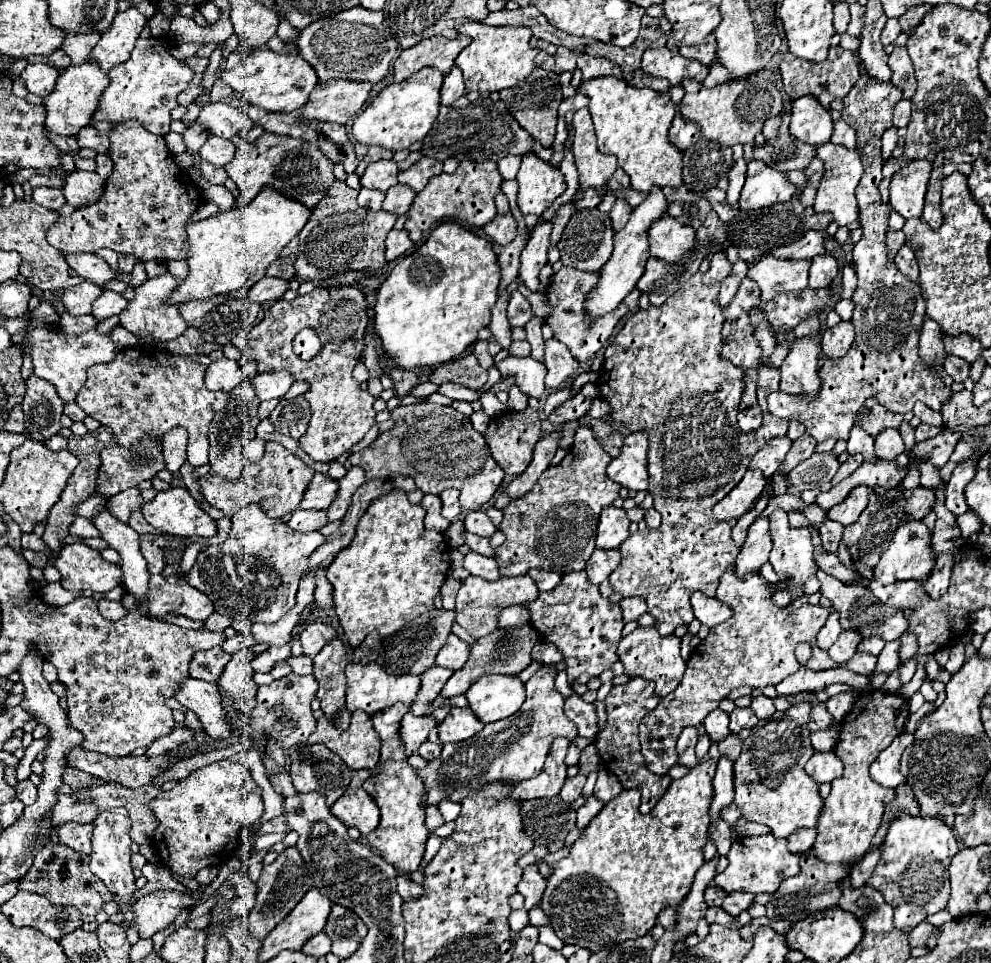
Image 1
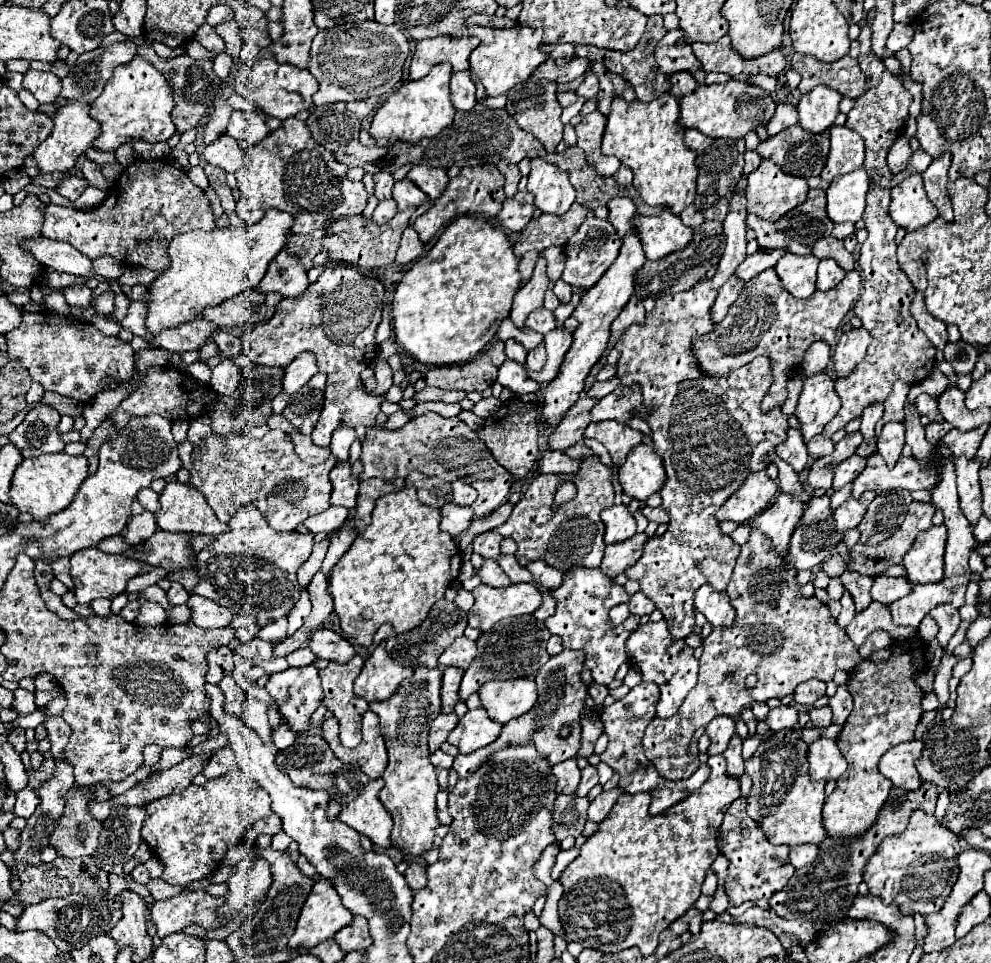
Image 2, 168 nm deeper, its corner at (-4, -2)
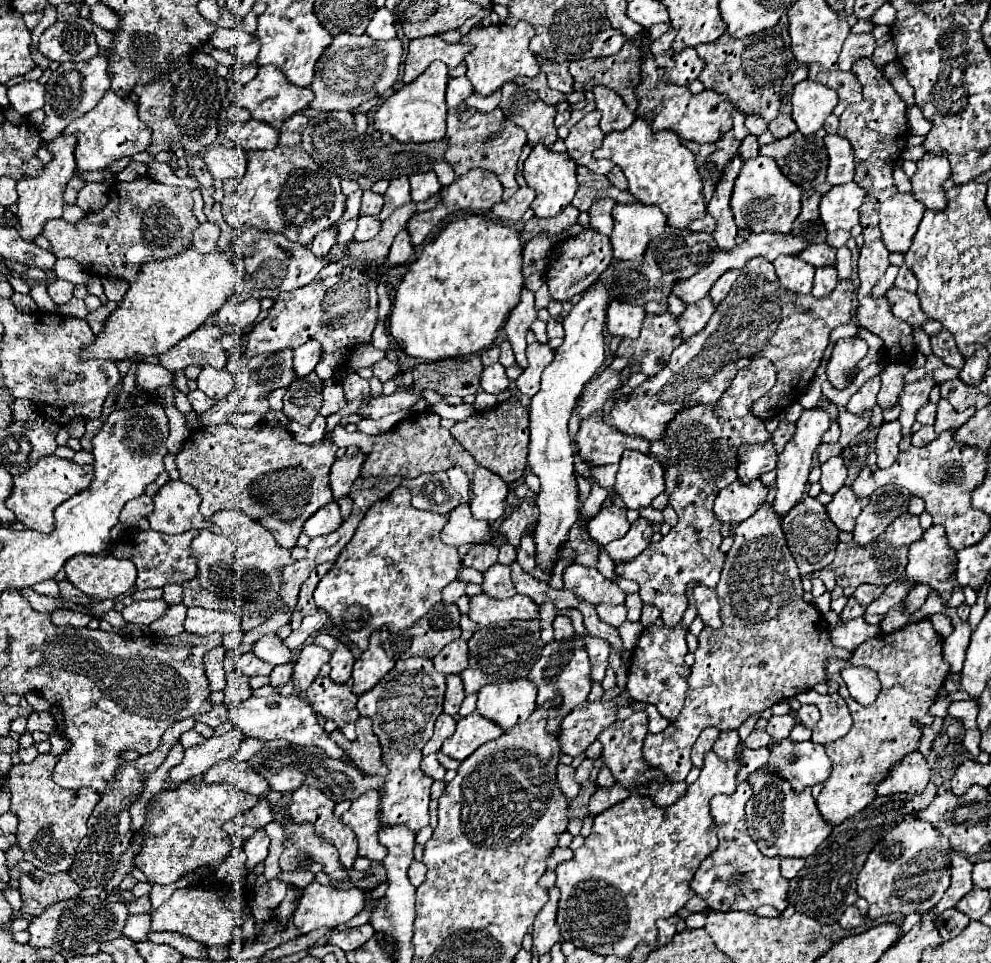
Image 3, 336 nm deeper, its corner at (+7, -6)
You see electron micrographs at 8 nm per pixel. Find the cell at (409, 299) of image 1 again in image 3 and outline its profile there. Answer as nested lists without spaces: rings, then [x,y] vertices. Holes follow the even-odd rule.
[[[483,216],[451,222],[403,276],[389,316],[389,332],[401,350],[427,362],[463,358],[493,344],[523,288],[519,232]]]

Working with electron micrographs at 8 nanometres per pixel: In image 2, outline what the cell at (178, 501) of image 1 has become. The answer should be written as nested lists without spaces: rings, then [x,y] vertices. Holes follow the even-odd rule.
[[[178,480],[166,484],[160,494],[160,510],[154,512],[156,524],[166,532],[190,532],[218,536],[228,530],[228,524],[220,522],[206,498],[190,484]]]

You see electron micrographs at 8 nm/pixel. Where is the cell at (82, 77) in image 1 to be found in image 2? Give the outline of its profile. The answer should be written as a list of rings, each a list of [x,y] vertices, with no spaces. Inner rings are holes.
[[[66,100],[64,104],[58,106],[56,114],[54,114],[54,130],[52,134],[36,148],[34,152],[34,160],[38,164],[38,174],[68,174],[78,156],[82,156],[94,138],[98,138],[98,132],[100,132],[100,124],[96,120],[92,120],[88,116],[88,110],[90,110],[90,104],[82,104],[82,102],[70,102]]]

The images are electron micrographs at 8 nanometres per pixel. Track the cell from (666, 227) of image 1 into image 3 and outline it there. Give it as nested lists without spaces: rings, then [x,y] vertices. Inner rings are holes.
[[[617,204],[613,208],[615,228],[611,232],[613,254],[619,260],[643,260],[653,238],[665,232],[667,220],[655,206]]]

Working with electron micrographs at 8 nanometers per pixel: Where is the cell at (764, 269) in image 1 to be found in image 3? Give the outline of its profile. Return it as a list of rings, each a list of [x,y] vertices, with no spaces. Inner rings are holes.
[[[777,256],[773,260],[779,284],[785,290],[791,290],[795,294],[811,294],[813,286],[813,274],[815,266],[795,258],[795,256]]]

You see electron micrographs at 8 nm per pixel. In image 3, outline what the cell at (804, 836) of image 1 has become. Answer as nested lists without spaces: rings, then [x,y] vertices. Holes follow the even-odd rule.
[[[781,858],[781,874],[783,874],[787,880],[795,878],[795,874],[803,868],[803,862],[805,862],[805,860],[801,860],[801,858]]]

